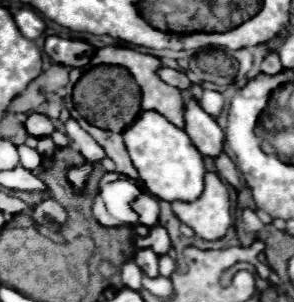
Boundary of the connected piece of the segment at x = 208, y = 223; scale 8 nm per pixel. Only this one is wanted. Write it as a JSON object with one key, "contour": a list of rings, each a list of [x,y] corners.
{"contour":[[[215,173],[205,175],[205,191],[195,201],[173,201],[173,213],[189,225],[197,237],[215,241],[225,237],[231,227],[229,191]]]}

